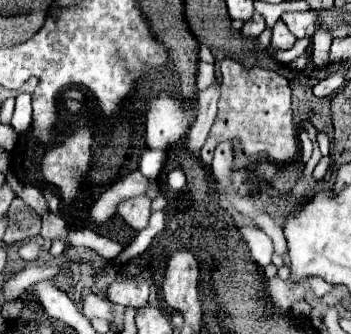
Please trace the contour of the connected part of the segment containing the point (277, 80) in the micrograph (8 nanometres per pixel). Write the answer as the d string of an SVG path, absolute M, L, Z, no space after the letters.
M232 58L222 60L220 72L222 96L218 102L218 116L210 128L202 152L214 152L214 148L224 140L240 140L244 154L266 152L278 164L295 160L298 156L298 140L293 123L292 91L287 79L274 70L246 70Z

